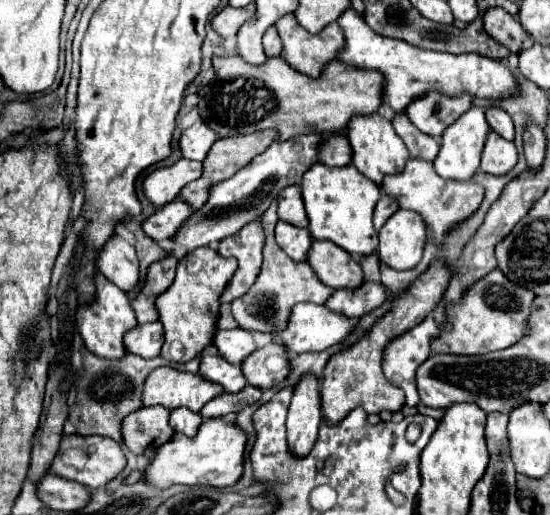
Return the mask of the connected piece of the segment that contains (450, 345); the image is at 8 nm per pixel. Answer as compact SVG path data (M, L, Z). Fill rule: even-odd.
M498 268L478 280L458 302L448 304L448 320L452 332L442 332L432 340L432 354L458 354L472 356L482 352L494 352L514 346L522 334L526 334L528 316L532 312L534 292L510 282Z

